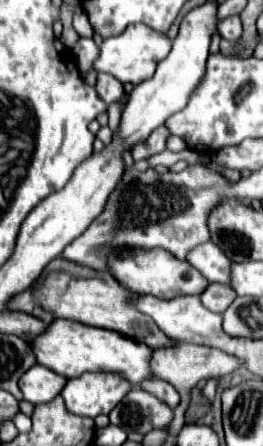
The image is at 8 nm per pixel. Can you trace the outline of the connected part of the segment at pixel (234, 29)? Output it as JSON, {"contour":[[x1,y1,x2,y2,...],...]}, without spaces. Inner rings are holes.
{"contour":[[231,16,231,18,225,18,223,22,219,22,219,32,225,40,231,40,231,42,237,42,243,34,243,28,241,28,241,20,239,16]]}

